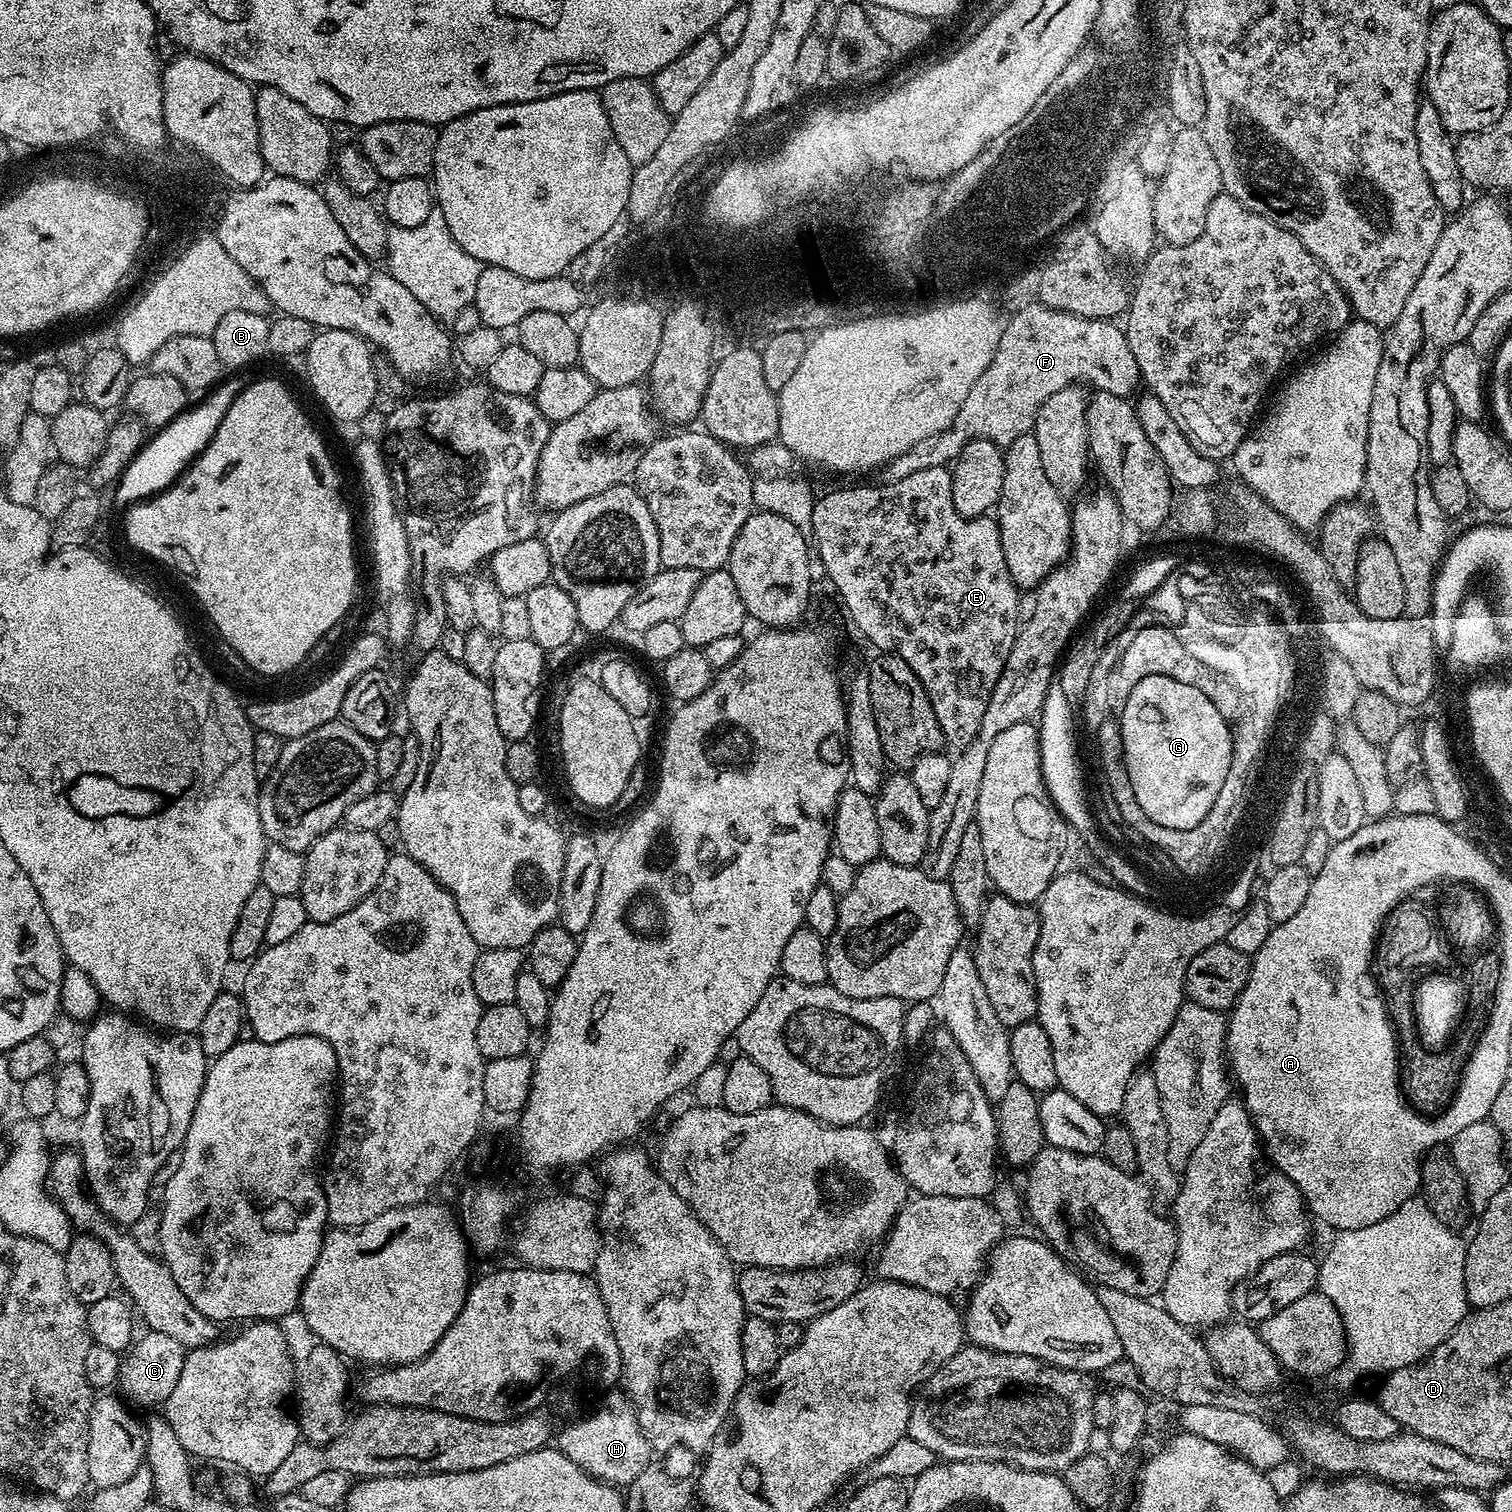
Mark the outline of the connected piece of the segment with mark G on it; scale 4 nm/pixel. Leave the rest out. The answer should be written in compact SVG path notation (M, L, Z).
M1151 676L1150 678L1142 678L1142 682L1138 682L1138 686L1134 686L1134 690L1130 690L1119 716L1118 723L1121 730L1122 746L1124 747L1125 768L1128 771L1130 783L1134 788L1133 796L1137 799L1138 805L1145 811L1146 818L1150 819L1151 822L1156 822L1158 826L1169 827L1173 830L1188 831L1198 826L1206 817L1206 814L1209 814L1223 782L1226 781L1226 774L1231 766L1232 730L1229 728L1228 722L1224 720L1224 716L1218 712L1218 707L1214 706L1214 702L1202 694L1201 691L1194 690L1193 686L1188 686L1183 682L1174 682L1174 678Z

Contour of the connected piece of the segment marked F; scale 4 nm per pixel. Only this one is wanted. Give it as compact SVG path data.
M1028 302L1017 308L1020 309L1013 316L1011 313L1007 317L1004 333L998 342L998 350L990 366L986 366L978 382L970 386L970 394L966 394L966 402L962 402L954 422L946 430L930 438L924 438L910 450L898 454L898 458L883 465L882 473L884 472L885 481L910 478L910 474L918 474L918 470L951 465L960 457L960 453L971 440L989 440L1002 450L1007 448L1010 442L1014 442L1014 438L1022 438L1035 429L1038 410L1042 410L1042 402L1046 402L1050 394L1058 394L1058 390L1075 385L1077 382L1083 382L1085 385L1096 384L1092 386L1099 391L1125 398L1131 397L1133 395L1131 392L1136 387L1141 387L1138 362L1134 362L1134 350L1130 350L1130 342L1121 325L1119 328L1112 320L1092 320L1091 317L1082 318L1069 312L1059 312L1039 302Z

